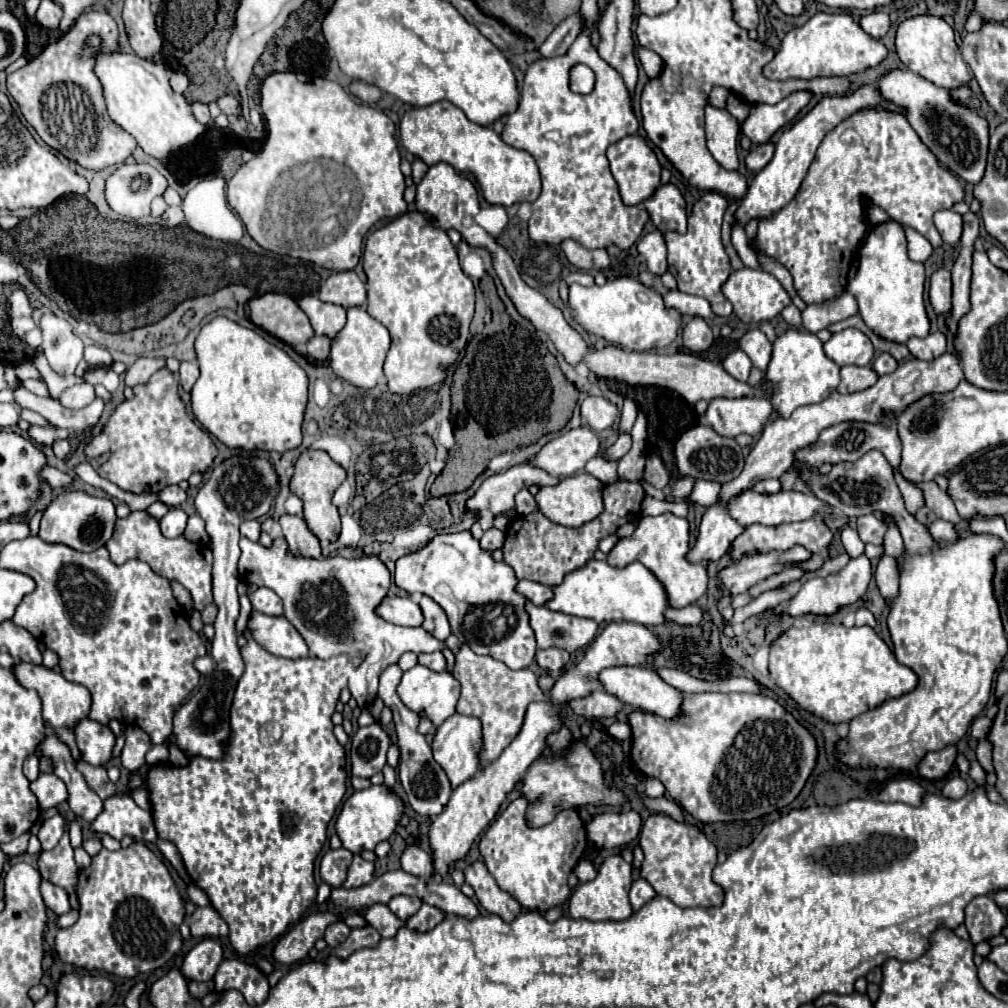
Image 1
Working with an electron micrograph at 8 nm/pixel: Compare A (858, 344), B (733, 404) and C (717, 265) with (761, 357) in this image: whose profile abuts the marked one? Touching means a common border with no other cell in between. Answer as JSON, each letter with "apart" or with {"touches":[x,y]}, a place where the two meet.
{"A":"apart","B":"apart","C":"apart"}

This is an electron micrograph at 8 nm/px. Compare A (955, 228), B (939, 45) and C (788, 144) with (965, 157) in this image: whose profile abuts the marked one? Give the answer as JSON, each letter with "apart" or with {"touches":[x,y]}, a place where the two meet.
{"A":"apart","B":{"touches":[927,80]},"C":{"touches":[890,100]}}

